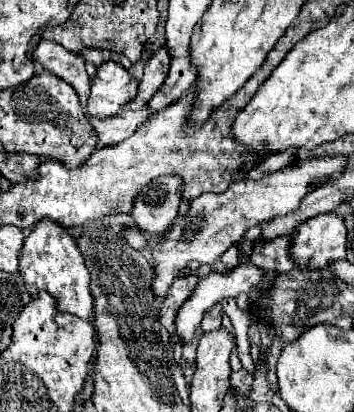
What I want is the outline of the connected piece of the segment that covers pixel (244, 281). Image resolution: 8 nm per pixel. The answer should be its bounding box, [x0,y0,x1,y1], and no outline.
[175,263,267,341]

